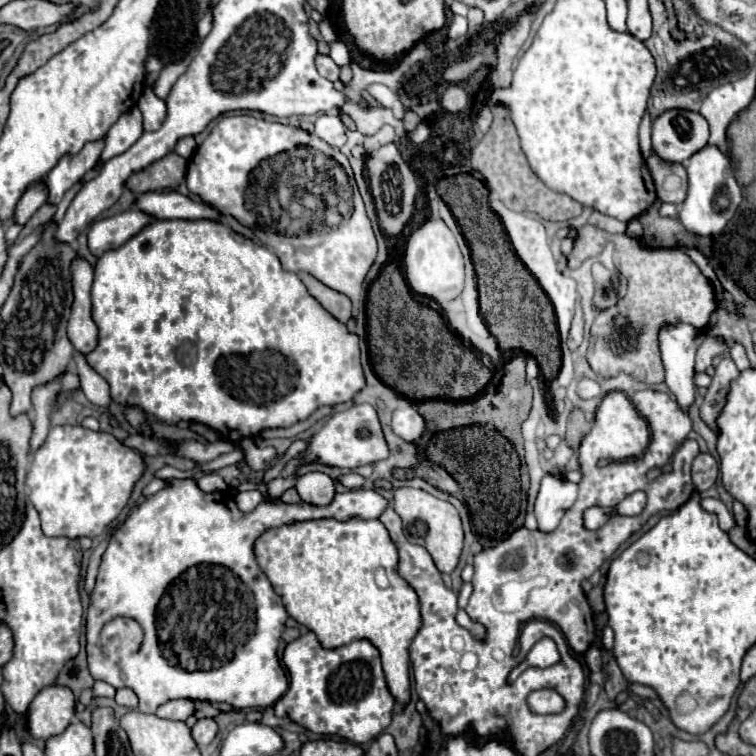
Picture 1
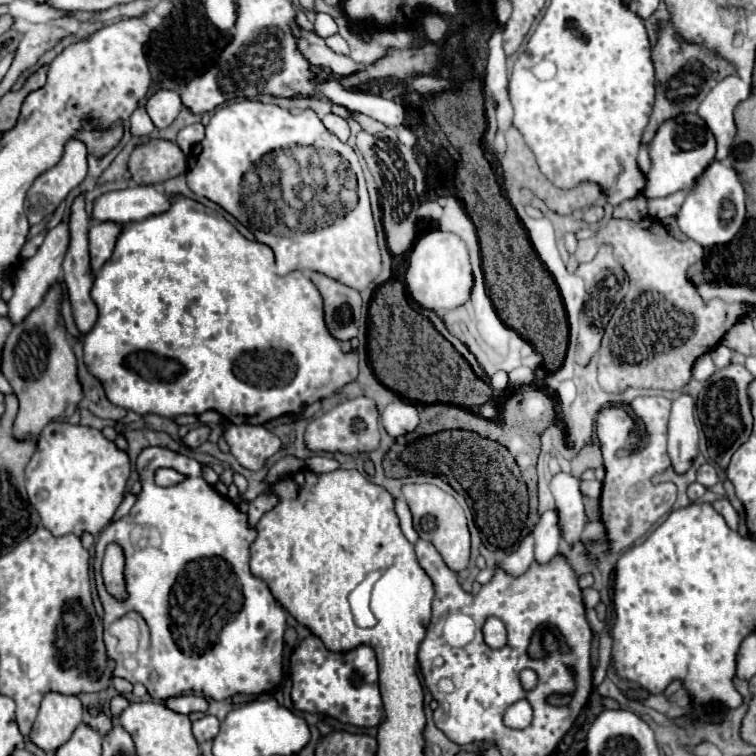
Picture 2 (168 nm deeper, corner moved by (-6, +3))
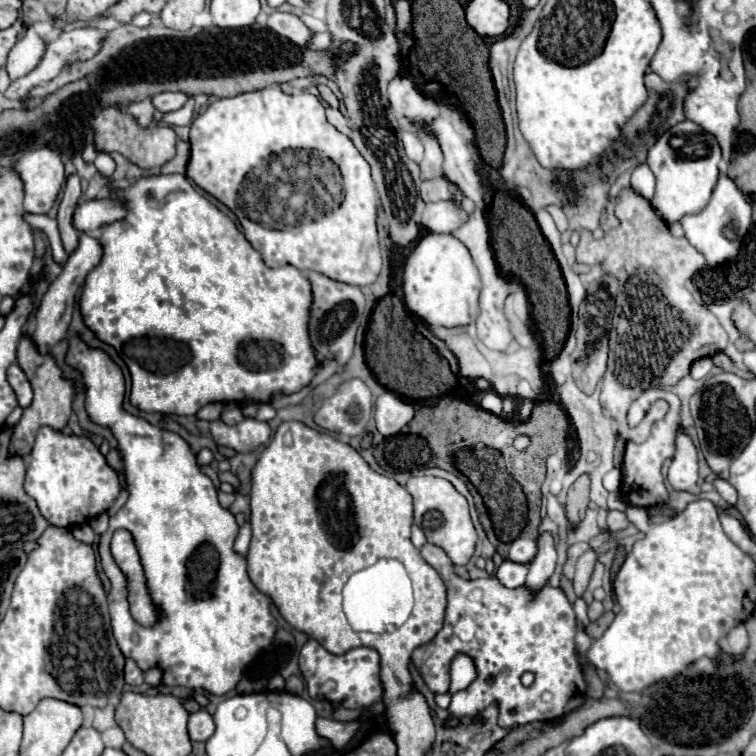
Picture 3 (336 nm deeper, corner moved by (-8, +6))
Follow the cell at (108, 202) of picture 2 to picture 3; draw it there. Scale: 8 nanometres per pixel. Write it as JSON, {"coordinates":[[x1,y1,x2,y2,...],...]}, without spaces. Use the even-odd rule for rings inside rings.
{"coordinates":[[101,198,81,202,73,216,73,226,81,232,97,232,99,228,125,218,127,206,121,198]]}

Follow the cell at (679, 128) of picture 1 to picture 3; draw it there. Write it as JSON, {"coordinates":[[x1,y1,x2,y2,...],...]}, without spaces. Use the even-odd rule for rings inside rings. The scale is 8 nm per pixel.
{"coordinates":[[683,120,671,126,665,134,661,134,647,156,647,164,657,178,655,196,651,200,651,206,657,216,667,224,675,224,681,220,681,216,705,208,719,178,719,160,721,148,715,136,705,132,699,124,691,120]]}

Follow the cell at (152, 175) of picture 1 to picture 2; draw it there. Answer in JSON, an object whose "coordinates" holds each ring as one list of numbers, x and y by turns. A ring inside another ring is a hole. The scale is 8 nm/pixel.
{"coordinates":[[149,139,133,149,129,173,137,185,155,185,185,173,187,155,167,139]]}

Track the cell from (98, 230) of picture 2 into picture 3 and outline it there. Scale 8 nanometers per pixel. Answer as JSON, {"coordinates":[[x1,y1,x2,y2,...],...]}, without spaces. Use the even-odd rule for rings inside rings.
{"coordinates":[[81,232,77,250,73,254,69,254,69,260,67,260,61,276,55,282,51,282,51,286,45,292,45,296,41,300,41,306,39,306,37,314,35,314,37,316,37,328,35,328,35,332,31,336,33,336,35,344,39,346,39,352,49,352,51,346,57,344,65,336,65,332,69,328,69,322,71,322,75,292,85,282,85,276,101,262,101,258,103,258,103,246,101,246,99,238,93,238,93,236,85,234,85,232]]}

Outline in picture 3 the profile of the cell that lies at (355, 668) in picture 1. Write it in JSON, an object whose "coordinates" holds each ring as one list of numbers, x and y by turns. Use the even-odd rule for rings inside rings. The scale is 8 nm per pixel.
{"coordinates":[[311,638,301,648,299,670,307,682,309,696,317,700,341,704,343,708,365,708,379,702,383,696,379,680,379,654,373,648,353,648,341,656,335,656]]}

